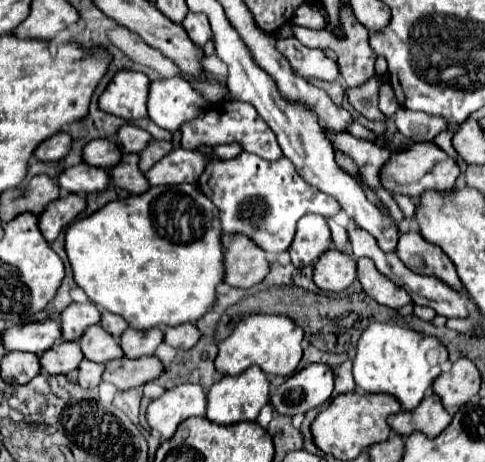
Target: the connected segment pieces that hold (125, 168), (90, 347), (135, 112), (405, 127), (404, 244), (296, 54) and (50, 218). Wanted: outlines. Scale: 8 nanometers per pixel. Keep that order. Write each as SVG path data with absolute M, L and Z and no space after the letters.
M123 154L121 162L109 170L113 184L127 190L129 194L143 194L151 186L145 178L145 174L139 170L139 156L137 154Z
M101 326L87 328L79 344L81 344L83 356L91 362L109 362L123 356L117 338L109 336L109 332L105 332Z
M121 70L99 98L99 108L125 120L147 118L149 78L143 72Z
M399 108L395 114L397 130L413 142L431 142L439 132L447 128L447 122L441 116L429 116L423 112L411 112Z
M417 230L411 232L399 232L399 242L395 248L397 256L403 260L407 268L411 268L417 274L437 276L443 282L447 282L453 288L461 288L461 280L453 268L453 262L449 260L443 250L431 242L427 242Z
M297 38L277 40L277 50L291 62L293 70L303 78L321 78L321 80L337 80L337 64L325 56L323 50L311 50L303 46Z
M63 192L61 198L53 200L39 216L39 230L45 236L45 240L53 242L59 236L59 232L65 226L69 226L77 218L77 214L85 210L85 206L87 202L83 196L69 194L69 192Z

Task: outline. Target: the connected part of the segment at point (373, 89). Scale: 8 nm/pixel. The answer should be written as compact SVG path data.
M371 78L369 82L365 82L359 88L347 88L347 98L349 104L363 114L369 120L377 120L383 122L387 120L387 116L381 116L381 110L377 108L377 100L379 100L379 82L375 78Z

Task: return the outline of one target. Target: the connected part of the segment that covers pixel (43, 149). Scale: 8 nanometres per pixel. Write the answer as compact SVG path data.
M59 132L49 140L45 140L35 150L35 156L43 162L55 162L55 160L63 160L69 152L71 152L71 136L67 132Z

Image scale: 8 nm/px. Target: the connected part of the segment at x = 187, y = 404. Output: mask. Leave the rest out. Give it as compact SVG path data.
M181 384L169 388L147 408L147 422L163 440L171 438L177 426L191 416L205 416L207 394L199 384Z

